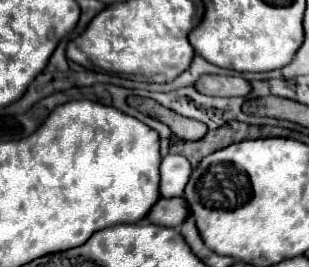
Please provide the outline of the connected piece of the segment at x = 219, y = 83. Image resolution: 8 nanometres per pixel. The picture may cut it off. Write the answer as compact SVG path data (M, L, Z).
M203 75L197 79L195 89L203 95L213 97L245 97L249 93L249 83L243 77L231 75Z

